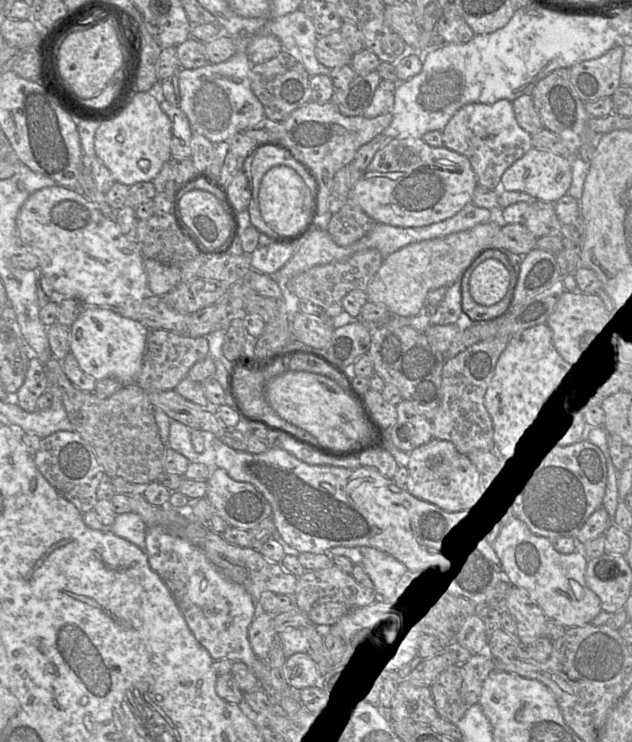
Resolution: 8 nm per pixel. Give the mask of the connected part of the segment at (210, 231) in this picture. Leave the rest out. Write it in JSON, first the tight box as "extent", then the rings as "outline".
{"extent":[179,190,235,248],"outline":[[[190,190],[181,197],[179,207],[183,222],[205,248],[229,245],[235,226],[223,196]]]}

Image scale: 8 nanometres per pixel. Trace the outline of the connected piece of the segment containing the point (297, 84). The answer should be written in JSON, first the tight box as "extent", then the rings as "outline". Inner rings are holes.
{"extent":[250,50,311,121],"outline":[[[283,50],[266,62],[254,64],[250,73],[251,89],[262,103],[266,118],[273,121],[284,120],[294,110],[311,101],[309,78],[303,64]]]}

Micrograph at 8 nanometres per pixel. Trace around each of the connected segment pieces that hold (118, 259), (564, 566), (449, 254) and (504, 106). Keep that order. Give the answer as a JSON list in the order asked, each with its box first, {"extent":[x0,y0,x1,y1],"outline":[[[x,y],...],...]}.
[{"extent":[16,185,148,308],"outline":[[[61,185],[45,187],[31,194],[21,207],[17,219],[16,227],[18,232],[19,243],[25,245],[38,258],[39,269],[50,283],[54,292],[62,294],[68,298],[75,298],[85,303],[86,306],[119,308],[126,303],[141,300],[148,294],[147,275],[144,269],[144,257],[136,241],[126,237],[120,230],[118,224],[113,218],[107,218],[95,205],[85,198],[77,190],[73,190]]]},{"extent":[494,519,602,628],"outline":[[[519,519],[506,523],[503,535],[494,546],[508,582],[512,586],[525,589],[530,599],[541,608],[548,619],[554,619],[566,628],[585,626],[602,611],[599,597],[585,581],[588,559],[582,553],[563,554],[556,551],[549,539],[533,534]]]},{"extent":[365,208,507,317],"outline":[[[501,208],[491,211],[489,222],[445,237],[417,242],[386,256],[365,290],[368,300],[385,306],[392,315],[412,317],[420,314],[430,291],[460,281],[479,254],[493,248],[494,239],[507,223],[502,220]]]},{"extent":[441,99,532,190],"outline":[[[506,99],[492,104],[471,103],[462,107],[441,132],[443,146],[465,156],[478,185],[493,190],[500,190],[504,172],[532,148],[532,136],[520,127],[512,102]]]}]

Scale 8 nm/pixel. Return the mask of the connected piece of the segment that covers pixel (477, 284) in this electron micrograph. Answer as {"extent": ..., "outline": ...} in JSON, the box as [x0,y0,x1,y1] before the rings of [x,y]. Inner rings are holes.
{"extent":[469,259,511,306],"outline":[[[486,259],[472,272],[469,292],[473,300],[483,306],[492,306],[501,301],[510,286],[511,274],[496,259]]]}

